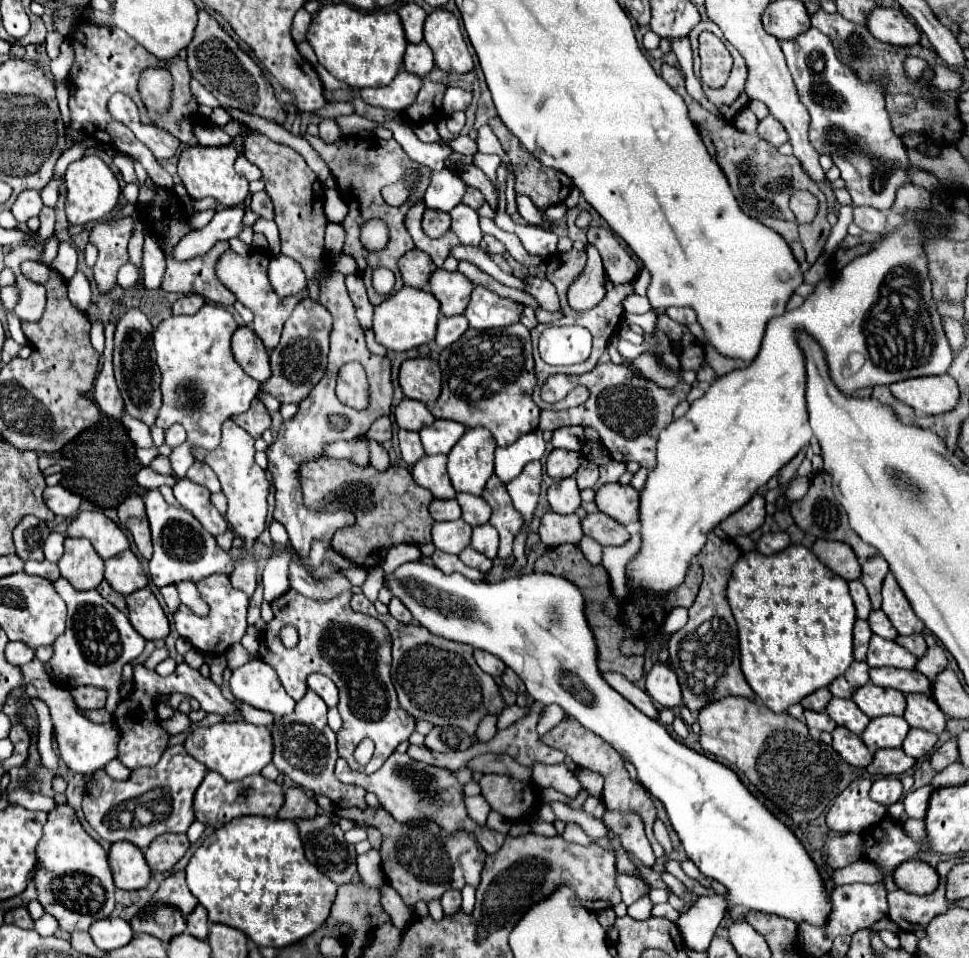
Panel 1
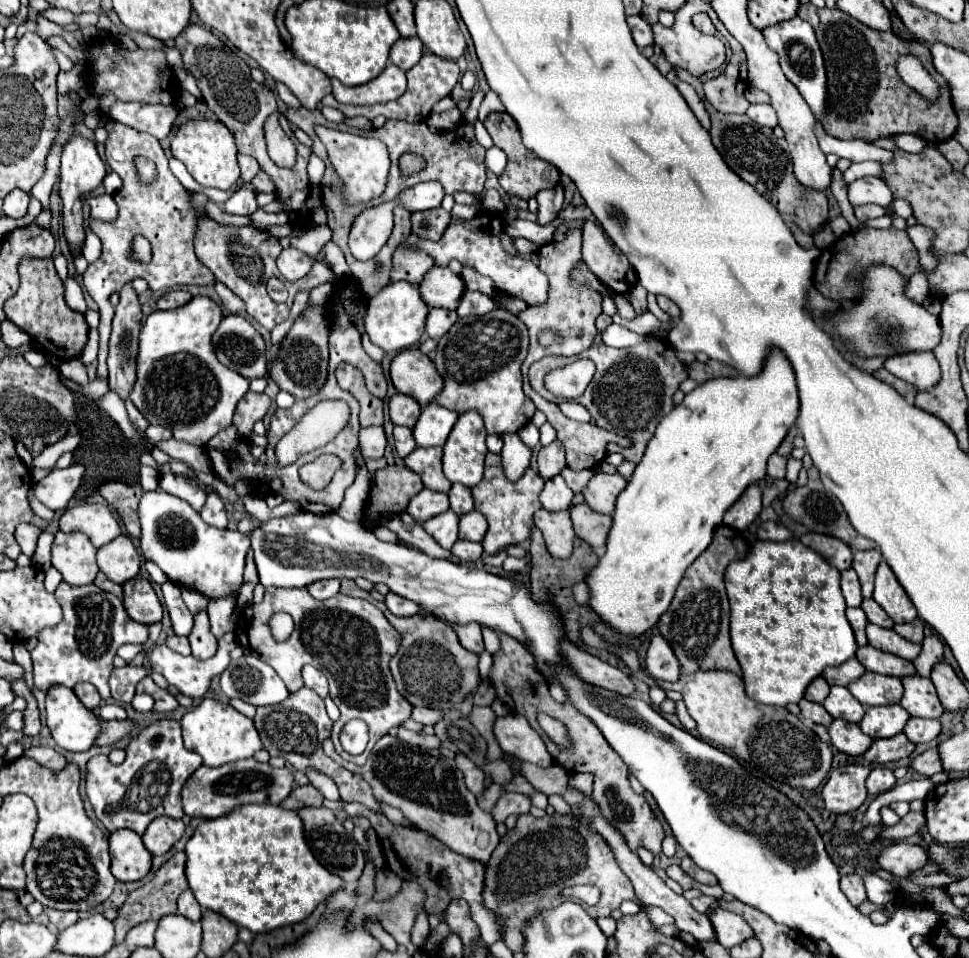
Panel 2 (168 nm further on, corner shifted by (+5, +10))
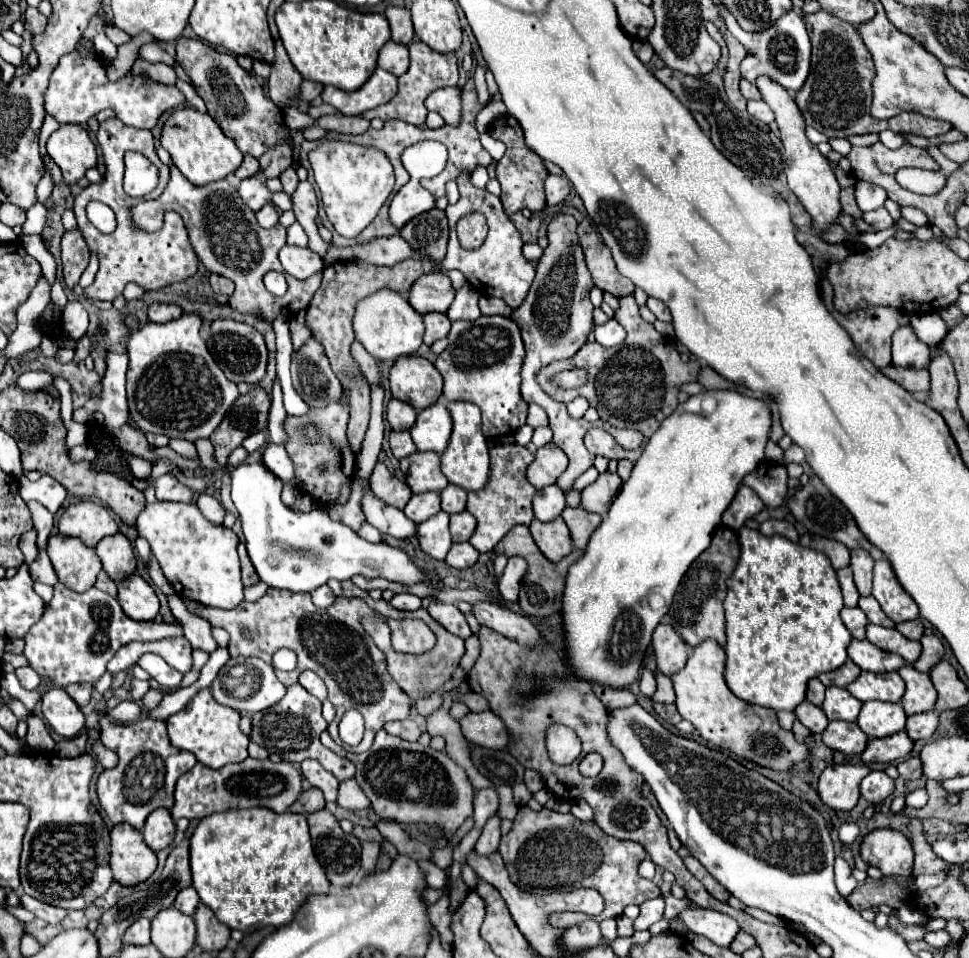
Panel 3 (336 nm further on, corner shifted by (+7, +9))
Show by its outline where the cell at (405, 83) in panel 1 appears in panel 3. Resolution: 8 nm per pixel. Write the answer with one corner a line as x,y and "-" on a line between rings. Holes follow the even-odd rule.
376,68
370,80
354,92
344,92
334,86
324,86
322,100
332,104
346,116
356,116
370,108
390,102
396,90
398,90
398,78
382,68

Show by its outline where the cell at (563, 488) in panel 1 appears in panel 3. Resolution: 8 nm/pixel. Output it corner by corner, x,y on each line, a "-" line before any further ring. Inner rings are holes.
558,484
546,486
534,496
534,516
542,522
550,522
562,514
566,508
566,494

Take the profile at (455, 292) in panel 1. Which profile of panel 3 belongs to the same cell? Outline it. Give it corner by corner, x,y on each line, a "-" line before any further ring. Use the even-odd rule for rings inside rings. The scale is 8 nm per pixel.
426,272
410,288
408,302
420,314
448,312
454,300
454,286
444,272

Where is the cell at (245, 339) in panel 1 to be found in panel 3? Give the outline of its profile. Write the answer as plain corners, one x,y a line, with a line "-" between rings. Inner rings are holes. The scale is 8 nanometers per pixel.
214,320
210,326
210,334
208,334
208,352
214,356
216,364
222,368
222,372
234,382
246,382
246,384
254,386
266,374
268,350
266,350
264,338
256,328
248,326
246,322

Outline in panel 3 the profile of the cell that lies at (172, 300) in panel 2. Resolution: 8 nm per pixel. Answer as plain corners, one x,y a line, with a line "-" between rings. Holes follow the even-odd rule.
152,304
148,308
148,318
152,322
168,322
168,320
176,320
182,314
182,308
178,304

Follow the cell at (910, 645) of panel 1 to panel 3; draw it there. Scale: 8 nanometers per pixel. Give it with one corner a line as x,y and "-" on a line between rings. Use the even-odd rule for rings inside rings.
910,620
910,622
896,624
896,630
898,630
902,636
910,638
910,640
920,640
920,638
922,638
922,632
924,632
920,620

